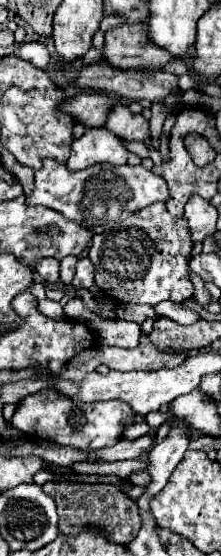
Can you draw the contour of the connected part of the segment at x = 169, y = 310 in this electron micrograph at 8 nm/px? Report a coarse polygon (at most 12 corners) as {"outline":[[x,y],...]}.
{"outline":[[169,301],[155,305],[163,317],[179,325],[191,325],[201,319],[193,309]]}

